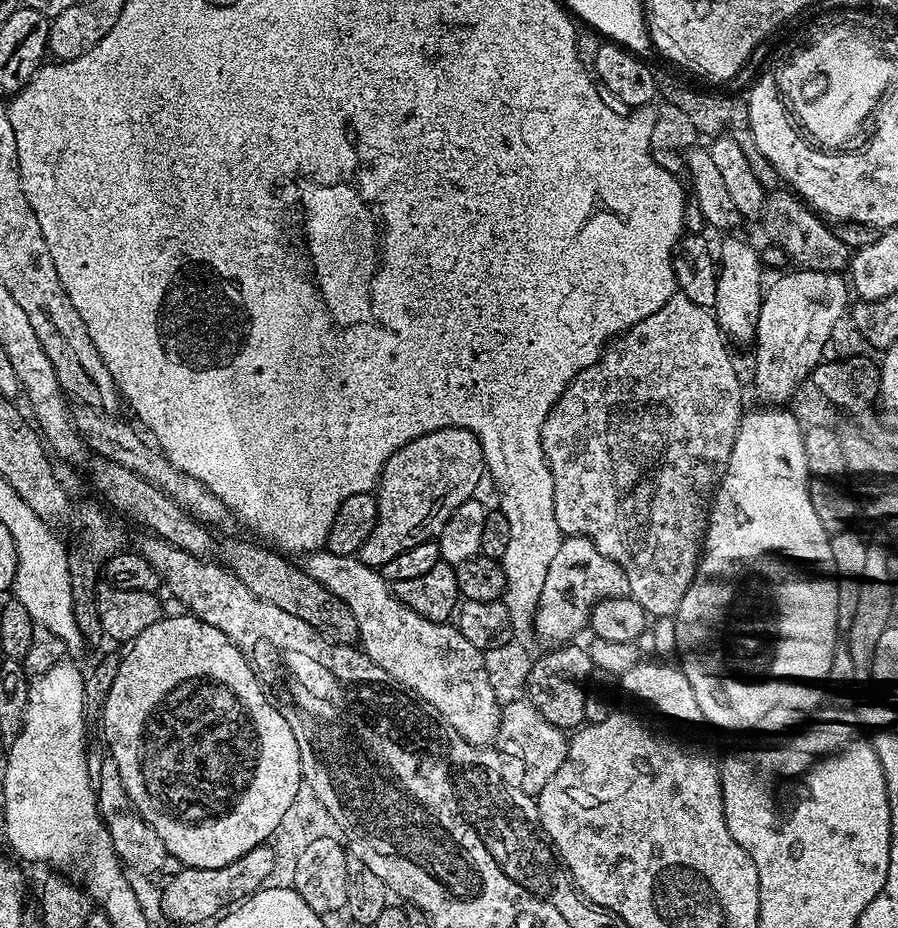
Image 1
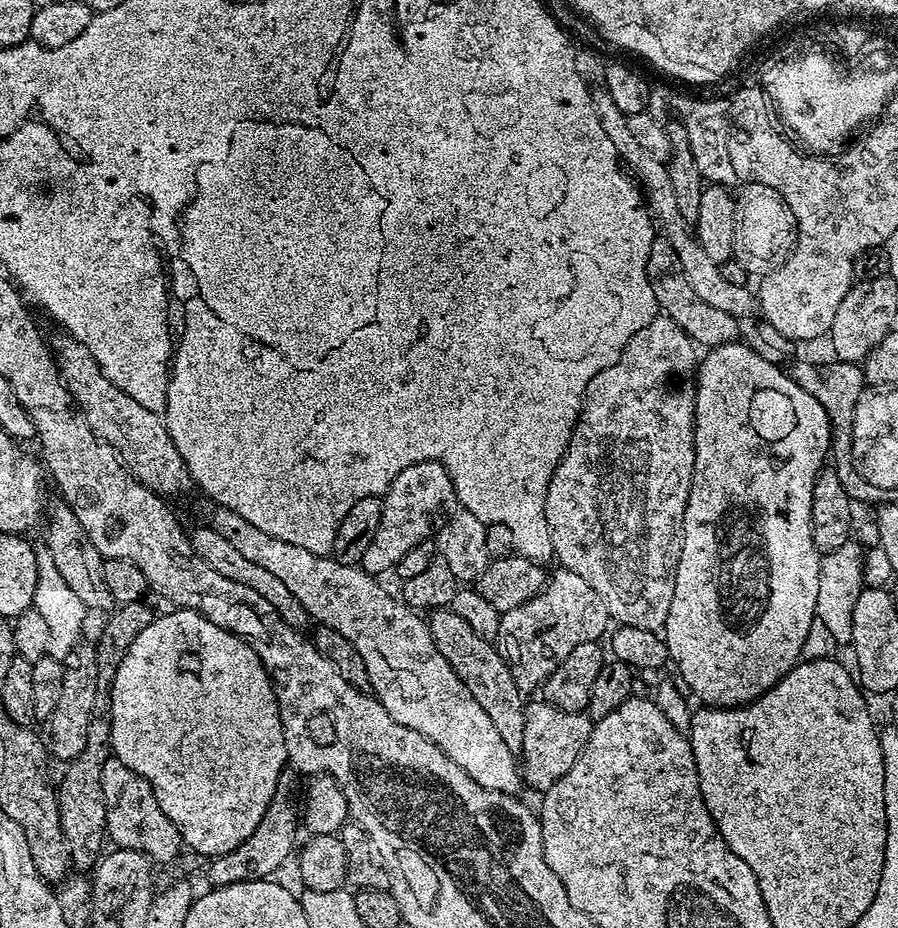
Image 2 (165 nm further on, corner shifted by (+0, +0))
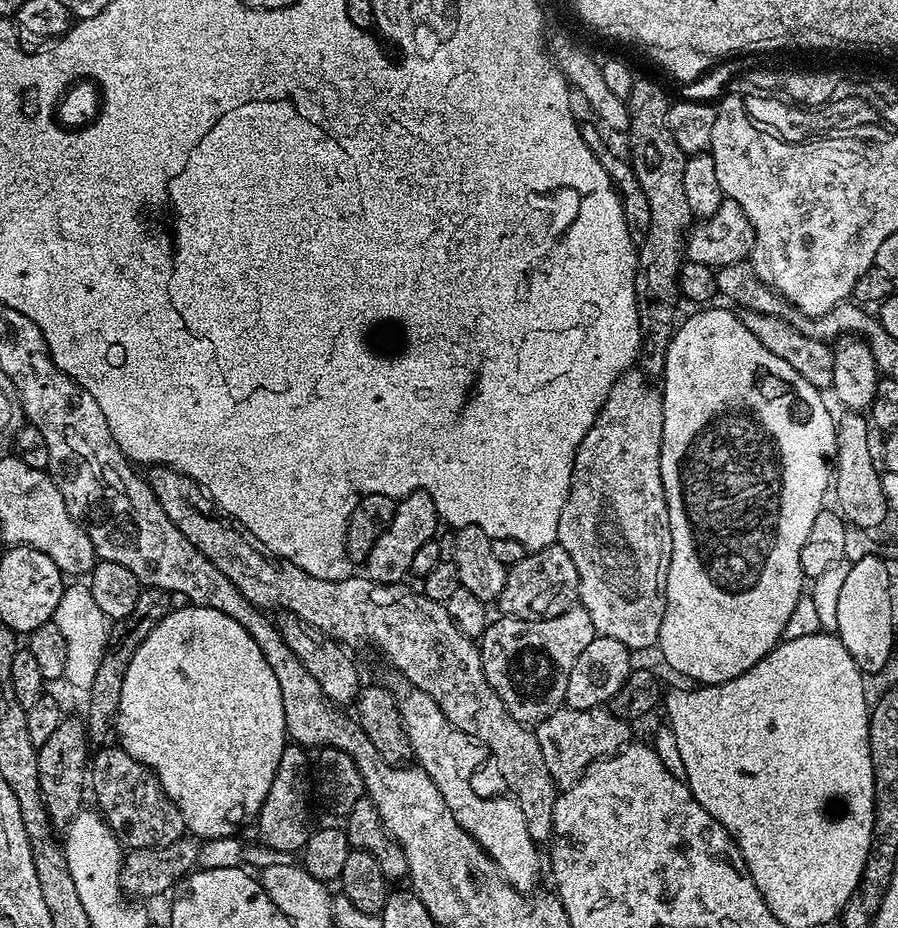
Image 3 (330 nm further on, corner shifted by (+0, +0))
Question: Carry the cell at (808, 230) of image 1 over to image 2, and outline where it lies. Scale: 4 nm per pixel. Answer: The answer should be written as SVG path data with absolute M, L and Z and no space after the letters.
M751 182L743 185L736 197L736 229L732 254L750 275L763 278L772 272L796 249L796 219L784 196L770 186Z

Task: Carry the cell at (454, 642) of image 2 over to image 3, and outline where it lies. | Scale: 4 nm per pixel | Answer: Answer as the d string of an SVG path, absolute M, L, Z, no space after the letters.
M152 466L147 469L146 479L154 498L166 510L166 518L186 534L186 538L203 554L222 574L226 576L249 600L253 607L261 610L281 608L284 614L297 616L304 624L314 626L325 636L345 646L353 646L359 640L369 640L402 675L409 681L411 687L425 692L442 710L448 721L458 730L462 730L473 740L480 741L485 749L496 759L496 768L504 779L507 791L514 797L516 804L526 814L526 826L533 840L547 841L552 836L552 815L554 802L558 795L558 785L550 778L546 770L546 758L542 758L542 746L538 746L538 738L531 727L520 724L502 706L498 694L486 682L486 674L482 670L480 649L477 641L470 636L464 636L458 626L450 618L447 607L441 601L432 600L423 591L407 588L407 583L376 584L364 574L353 574L344 580L323 580L306 574L294 562L286 562L281 556L276 556L250 530L240 527L231 519L225 518L216 503L208 497L207 492L195 484L188 476L175 472L172 468Z

